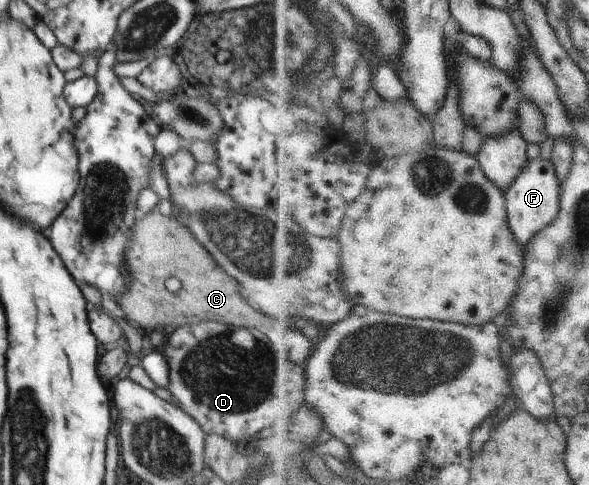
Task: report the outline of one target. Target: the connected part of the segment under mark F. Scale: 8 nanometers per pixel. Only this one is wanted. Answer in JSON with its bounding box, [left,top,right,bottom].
[506,156,562,246]

